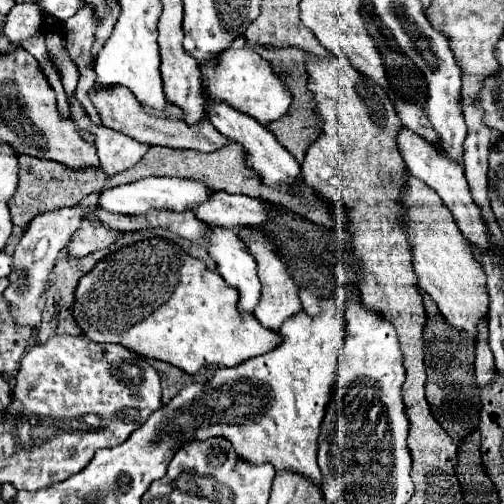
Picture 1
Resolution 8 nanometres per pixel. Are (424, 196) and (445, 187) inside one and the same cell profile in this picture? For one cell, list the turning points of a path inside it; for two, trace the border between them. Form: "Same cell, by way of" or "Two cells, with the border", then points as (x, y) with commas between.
Two cells, with the border (407, 174), (423, 181), (440, 196), (444, 205), (452, 212), (460, 231), (472, 245)

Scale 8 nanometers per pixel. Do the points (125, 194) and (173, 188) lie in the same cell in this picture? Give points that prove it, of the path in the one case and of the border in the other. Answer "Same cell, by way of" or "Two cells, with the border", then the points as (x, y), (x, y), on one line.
Same cell, by way of (171, 186)

